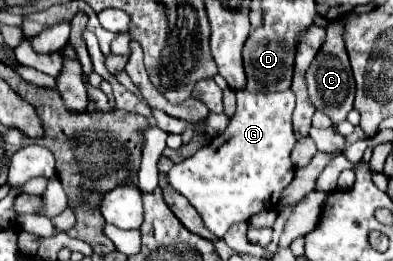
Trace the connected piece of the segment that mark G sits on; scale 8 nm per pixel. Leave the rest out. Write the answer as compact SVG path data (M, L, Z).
M238 90L236 100L238 108L234 118L230 120L228 128L212 140L216 142L216 150L210 146L200 148L192 158L175 164L167 175L169 185L187 198L198 210L206 228L210 228L218 236L224 236L232 224L246 222L250 216L276 206L280 192L288 186L288 182L292 182L295 174L294 164L290 162L290 154L296 144L292 127L294 92L286 90L274 94L252 94L248 90Z

